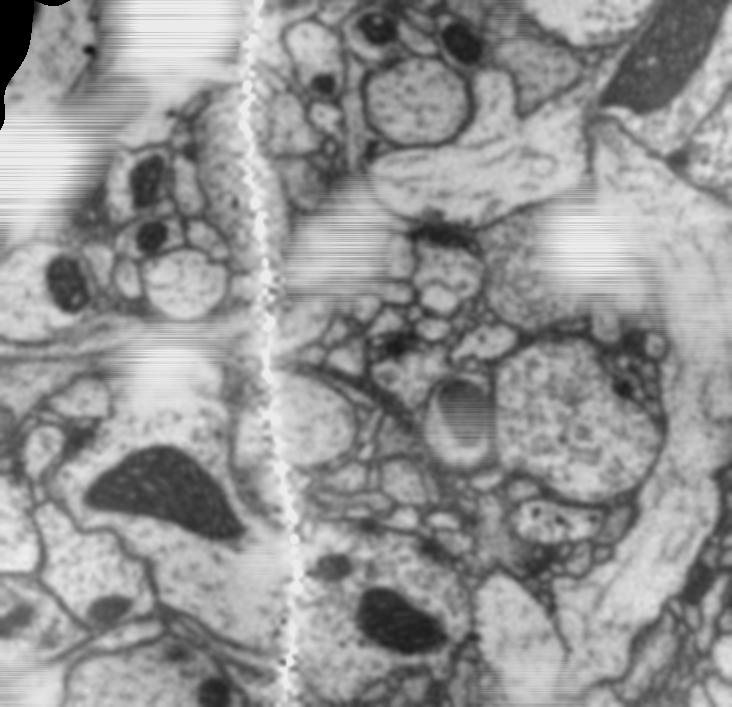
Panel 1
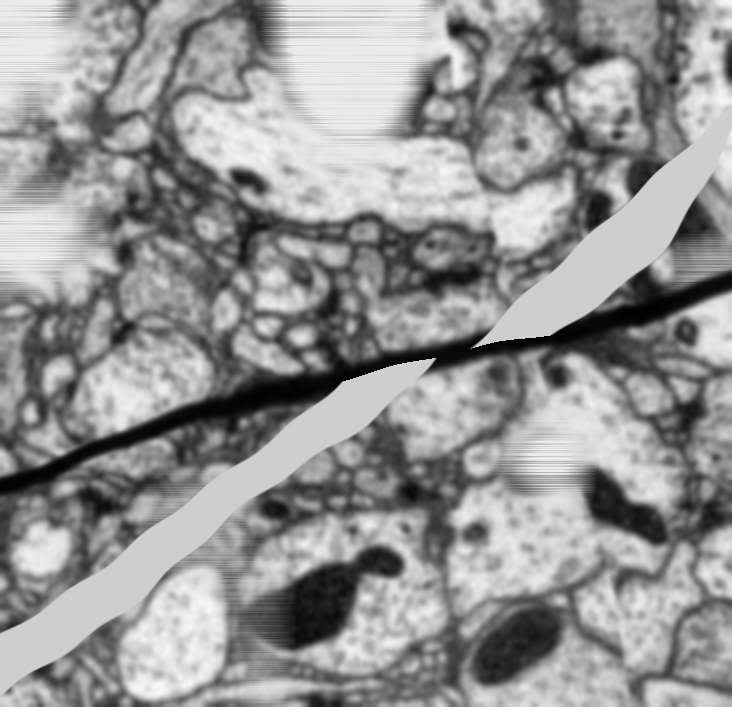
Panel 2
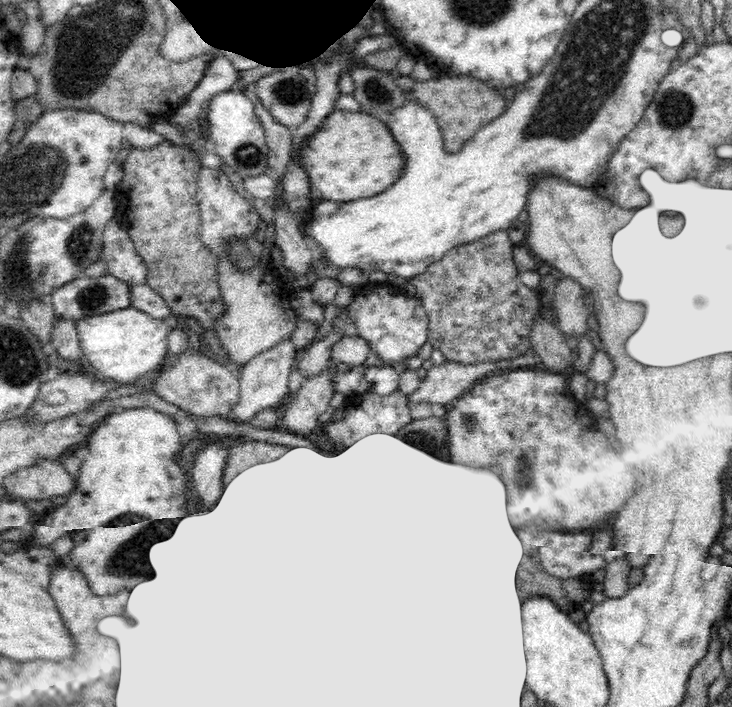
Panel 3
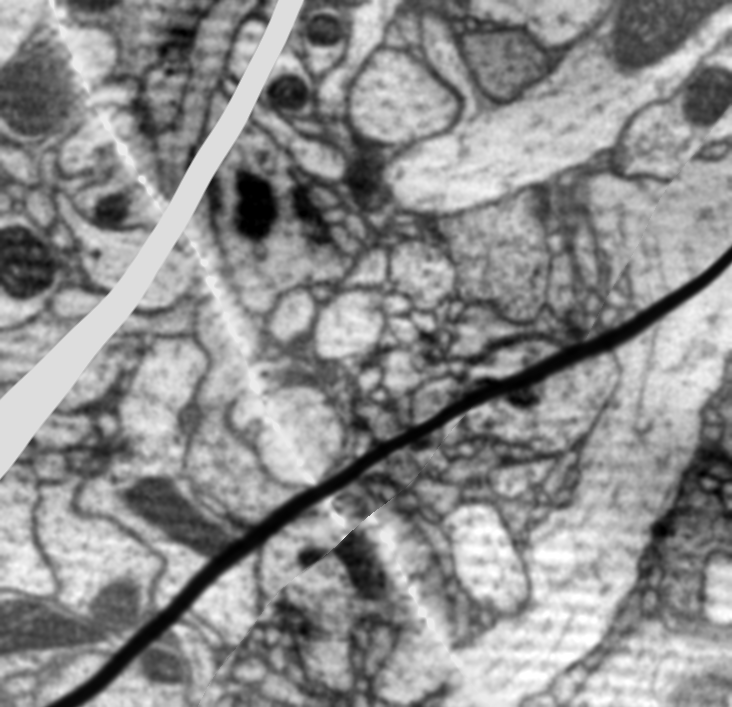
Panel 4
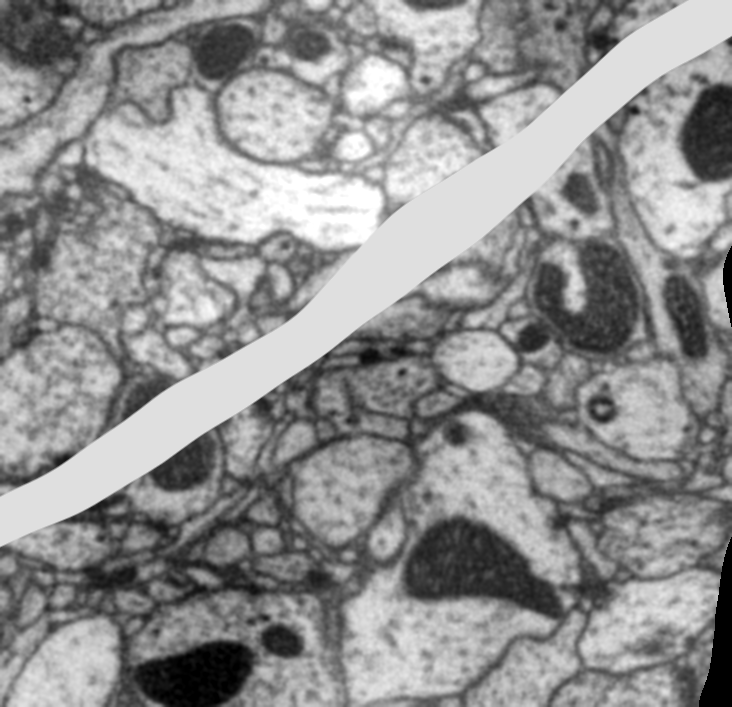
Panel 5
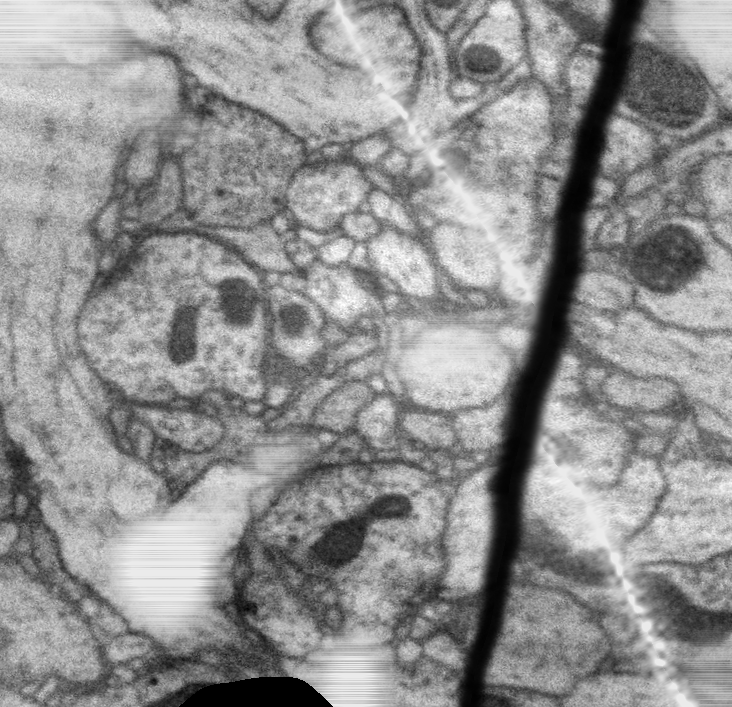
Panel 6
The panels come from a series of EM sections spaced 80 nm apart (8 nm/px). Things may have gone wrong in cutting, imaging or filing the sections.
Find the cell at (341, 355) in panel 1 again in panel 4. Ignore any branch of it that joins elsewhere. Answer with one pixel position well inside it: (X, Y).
(350, 325)

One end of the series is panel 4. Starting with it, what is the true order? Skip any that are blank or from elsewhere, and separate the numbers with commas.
4, 6, 3, 1, 5, 2

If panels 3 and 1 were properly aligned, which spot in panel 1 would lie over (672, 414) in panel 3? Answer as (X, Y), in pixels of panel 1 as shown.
(715, 391)

